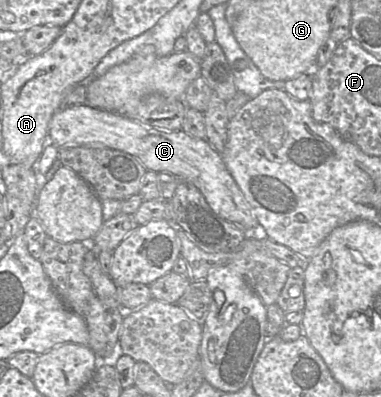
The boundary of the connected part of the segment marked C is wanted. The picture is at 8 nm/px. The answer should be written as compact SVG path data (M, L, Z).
M86 104L62 107L51 118L48 137L58 149L64 146L107 147L131 154L139 159L147 171L167 172L177 179L191 182L204 196L211 209L221 218L233 222L244 230L255 228L259 223L244 194L227 169L222 155L206 139L194 138L183 130L165 131L128 119L116 112L92 108Z

